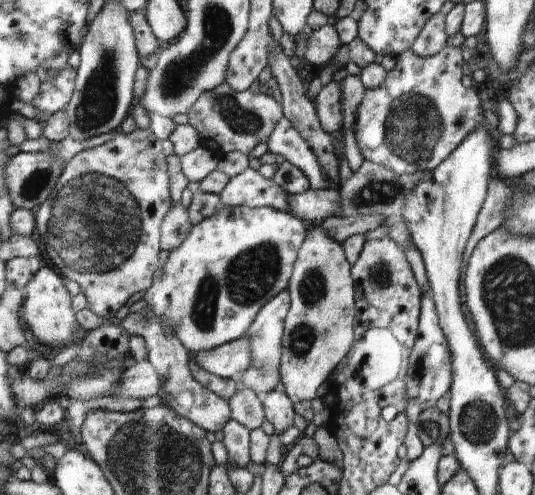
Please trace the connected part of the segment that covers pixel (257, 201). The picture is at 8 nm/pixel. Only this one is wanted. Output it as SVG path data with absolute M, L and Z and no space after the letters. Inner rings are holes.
M250 168L230 178L219 197L223 207L268 207L292 214L291 195L283 186Z

